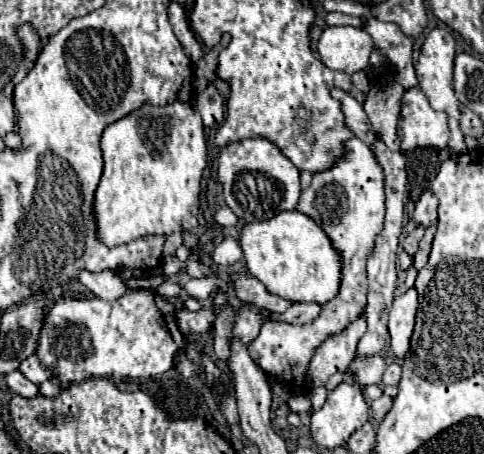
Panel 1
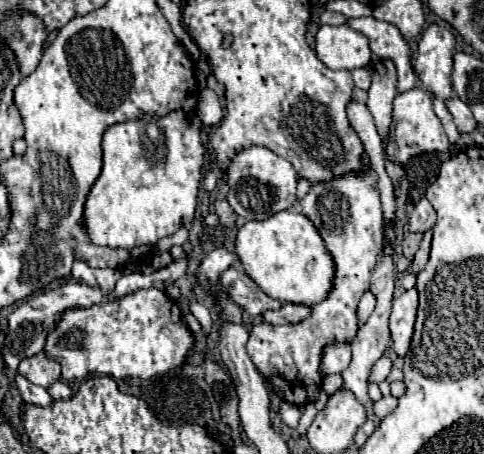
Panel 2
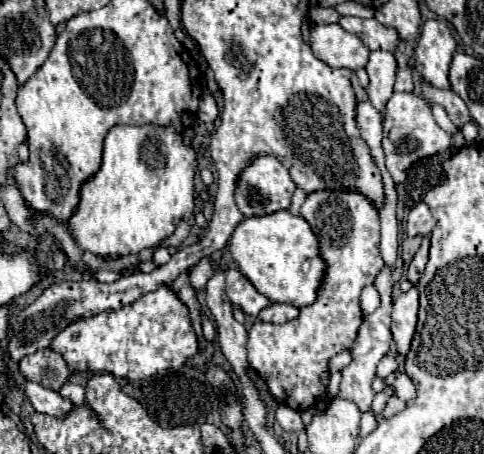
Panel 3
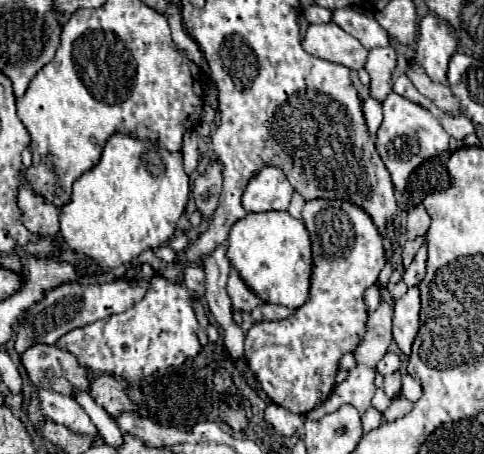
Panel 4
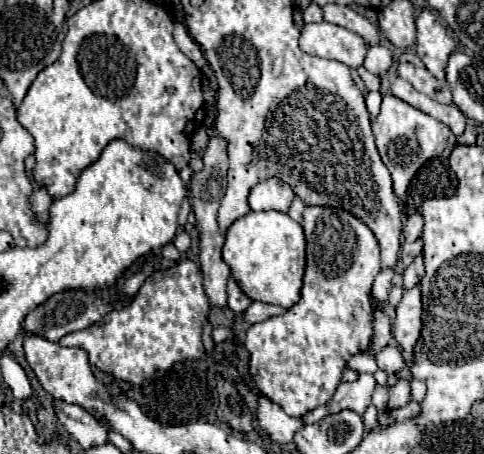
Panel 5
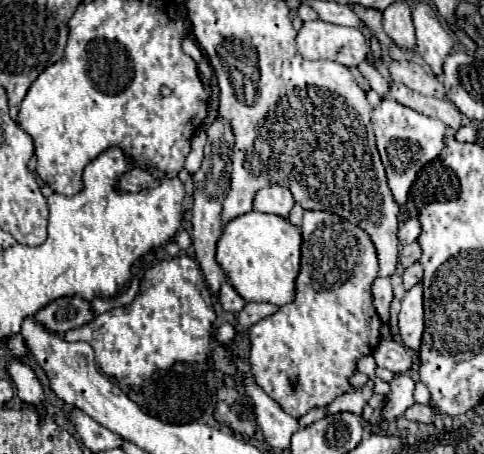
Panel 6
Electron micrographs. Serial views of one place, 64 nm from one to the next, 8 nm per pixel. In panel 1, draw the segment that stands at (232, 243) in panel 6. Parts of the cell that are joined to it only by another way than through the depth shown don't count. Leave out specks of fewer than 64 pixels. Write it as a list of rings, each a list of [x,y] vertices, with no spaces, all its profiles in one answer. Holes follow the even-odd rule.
[[[298,210],[280,212],[270,220],[246,224],[240,232],[240,248],[248,272],[258,278],[268,292],[290,302],[324,304],[338,294],[340,288],[340,256],[322,228]]]

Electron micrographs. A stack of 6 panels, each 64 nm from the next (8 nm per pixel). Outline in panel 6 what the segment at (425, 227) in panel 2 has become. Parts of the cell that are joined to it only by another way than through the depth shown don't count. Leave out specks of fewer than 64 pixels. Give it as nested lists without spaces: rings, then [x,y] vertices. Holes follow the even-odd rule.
[[[410,218],[410,220],[406,220],[406,222],[400,226],[400,230],[398,230],[398,240],[400,240],[402,244],[410,244],[410,242],[416,242],[418,234],[420,234],[420,222],[418,222],[418,218]]]

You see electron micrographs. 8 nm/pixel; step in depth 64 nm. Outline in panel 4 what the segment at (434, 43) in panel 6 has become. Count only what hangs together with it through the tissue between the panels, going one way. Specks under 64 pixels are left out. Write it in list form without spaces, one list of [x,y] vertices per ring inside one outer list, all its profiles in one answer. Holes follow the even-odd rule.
[[[428,14],[420,20],[420,36],[416,40],[415,60],[426,74],[440,84],[446,84],[446,70],[450,56],[456,52],[456,40],[446,26],[438,26],[438,18]]]

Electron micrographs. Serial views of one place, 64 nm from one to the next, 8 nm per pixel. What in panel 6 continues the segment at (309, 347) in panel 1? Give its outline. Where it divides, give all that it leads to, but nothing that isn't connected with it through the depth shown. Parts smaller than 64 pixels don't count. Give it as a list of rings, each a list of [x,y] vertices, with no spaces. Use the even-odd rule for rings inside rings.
[[[318,210],[304,212],[302,258],[294,288],[294,300],[292,304],[280,306],[276,314],[256,322],[250,328],[250,362],[256,382],[290,416],[300,418],[300,414],[304,416],[312,408],[328,406],[336,396],[354,390],[350,386],[350,376],[356,372],[358,358],[372,354],[380,344],[382,320],[376,314],[376,308],[372,306],[372,292],[370,292],[376,276],[378,276],[376,250],[364,230],[348,224],[336,214],[318,212]],[[292,376],[298,376],[300,382],[298,388],[290,386]]]

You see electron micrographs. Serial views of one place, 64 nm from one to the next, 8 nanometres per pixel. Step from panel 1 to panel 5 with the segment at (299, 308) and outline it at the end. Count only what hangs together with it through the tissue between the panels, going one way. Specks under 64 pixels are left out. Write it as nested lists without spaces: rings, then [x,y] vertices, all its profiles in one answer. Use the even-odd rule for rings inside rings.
[[[252,302],[250,308],[242,314],[242,320],[246,320],[248,324],[256,324],[256,322],[264,322],[272,316],[280,316],[286,310],[282,306],[274,306],[274,304],[264,304],[264,302]]]

